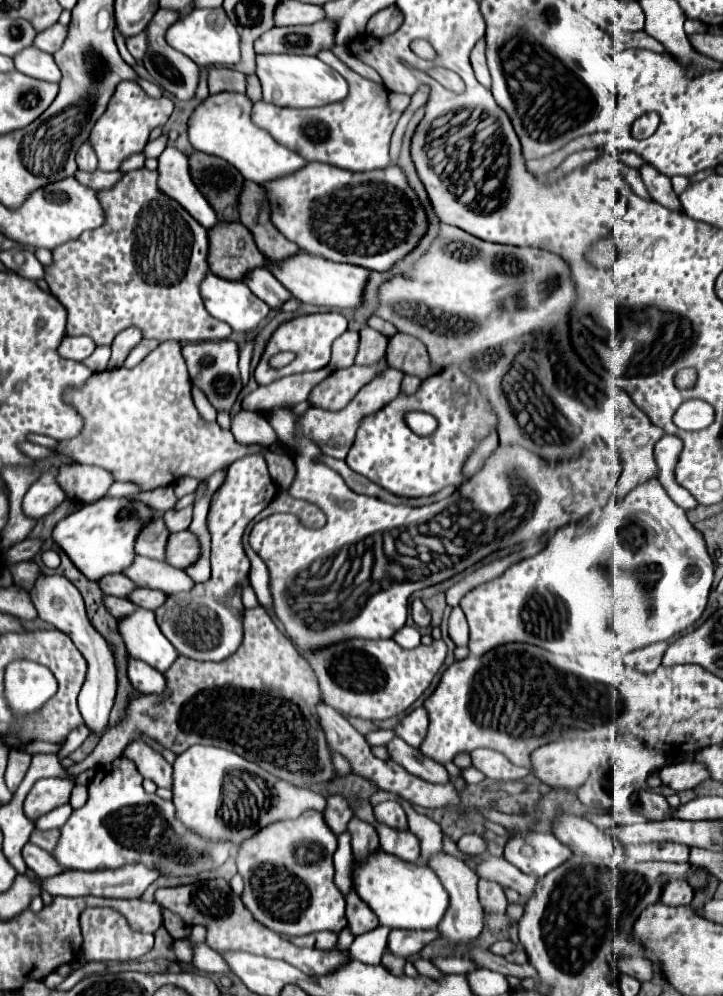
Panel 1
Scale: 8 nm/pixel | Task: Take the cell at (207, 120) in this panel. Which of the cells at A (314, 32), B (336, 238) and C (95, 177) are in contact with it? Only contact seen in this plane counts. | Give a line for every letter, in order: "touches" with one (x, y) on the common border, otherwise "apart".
A: apart
B: touches (283, 175)
C: apart

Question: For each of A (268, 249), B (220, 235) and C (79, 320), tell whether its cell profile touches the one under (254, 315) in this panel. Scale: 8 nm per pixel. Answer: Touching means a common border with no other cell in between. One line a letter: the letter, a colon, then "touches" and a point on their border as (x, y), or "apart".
A: apart
B: touches (223, 277)
C: touches (207, 309)

